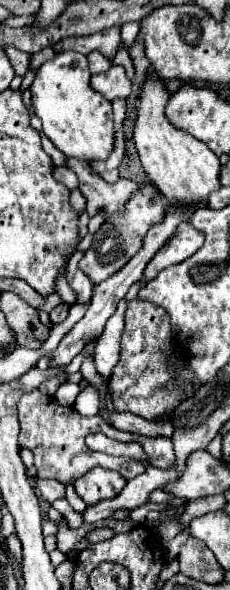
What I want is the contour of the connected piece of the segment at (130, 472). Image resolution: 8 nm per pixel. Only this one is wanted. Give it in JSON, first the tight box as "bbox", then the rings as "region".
{"bbox":[19,389,173,483],"region":[[[33,389],[31,393],[21,397],[21,401],[19,401],[19,423],[21,423],[19,445],[33,451],[37,475],[47,477],[47,479],[57,479],[61,483],[75,481],[79,475],[85,475],[93,467],[105,467],[105,469],[119,471],[125,479],[133,479],[141,471],[145,471],[145,465],[139,463],[139,461],[131,461],[131,459],[123,459],[123,457],[111,457],[111,455],[105,455],[105,453],[91,451],[85,445],[85,437],[89,433],[99,433],[99,431],[109,435],[111,439],[117,439],[117,441],[139,441],[153,467],[167,467],[169,463],[173,463],[173,443],[171,443],[169,437],[145,437],[145,435],[135,435],[135,433],[127,433],[127,431],[117,431],[113,425],[105,423],[105,419],[101,415],[83,417],[73,407],[63,407],[55,399],[47,399],[37,389]]]}

